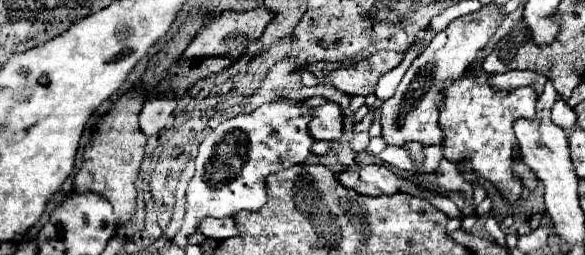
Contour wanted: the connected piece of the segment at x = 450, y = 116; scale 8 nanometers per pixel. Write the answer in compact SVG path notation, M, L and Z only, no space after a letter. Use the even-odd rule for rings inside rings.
M487 72L465 74L461 80L451 82L445 88L445 104L441 106L439 124L445 132L445 158L451 162L469 162L469 166L483 178L491 180L507 200L517 200L523 192L523 184L511 172L509 158L519 146L513 134L513 120L535 118L538 95L531 86L511 92L497 92L487 84ZM497 98L497 106L495 106Z

